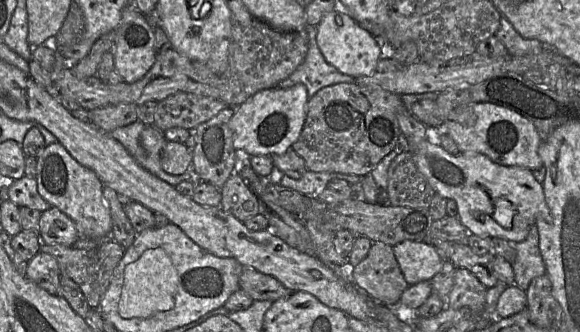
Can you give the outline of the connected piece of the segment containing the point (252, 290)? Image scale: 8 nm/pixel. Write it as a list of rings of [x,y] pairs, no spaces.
[[[243,267],[239,277],[239,287],[254,301],[275,302],[287,298],[292,293],[275,278],[257,272],[251,267]]]

